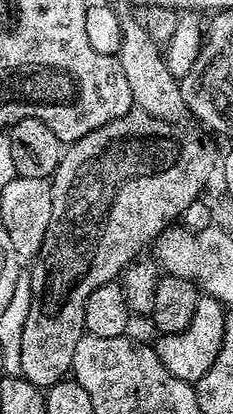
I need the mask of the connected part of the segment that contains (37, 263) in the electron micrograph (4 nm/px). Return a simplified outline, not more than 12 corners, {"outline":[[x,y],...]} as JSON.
{"outline":[[132,109],[63,150],[21,378],[65,380],[88,297],[201,200],[201,130]]}

